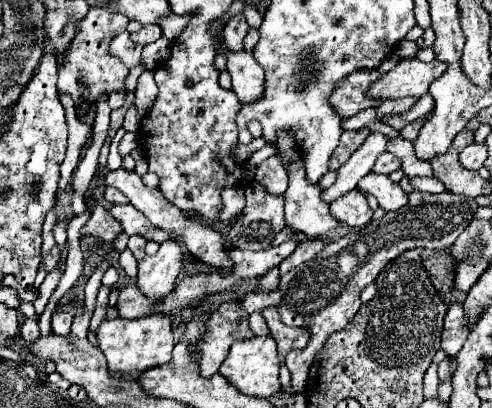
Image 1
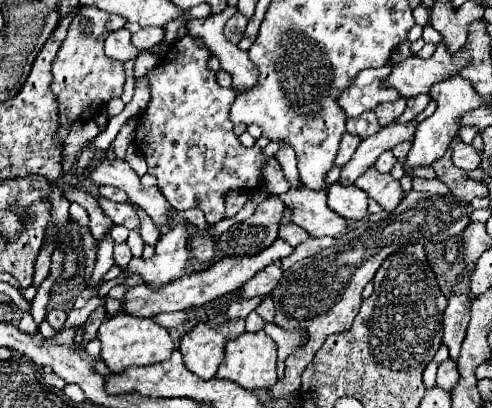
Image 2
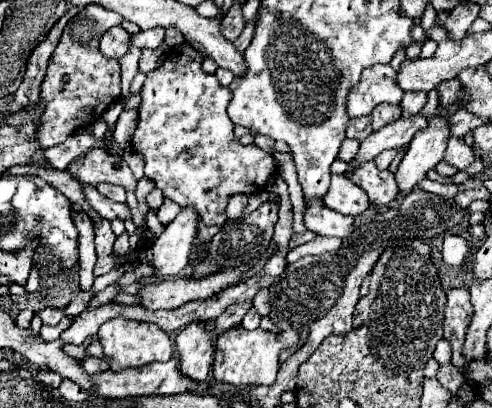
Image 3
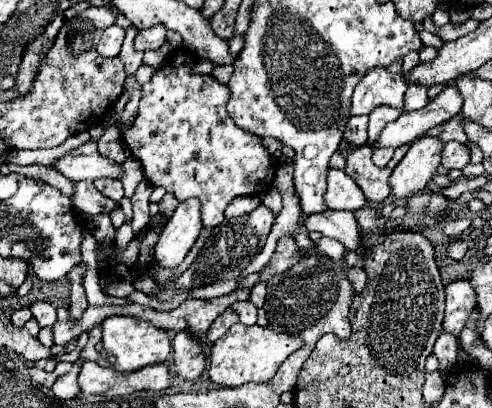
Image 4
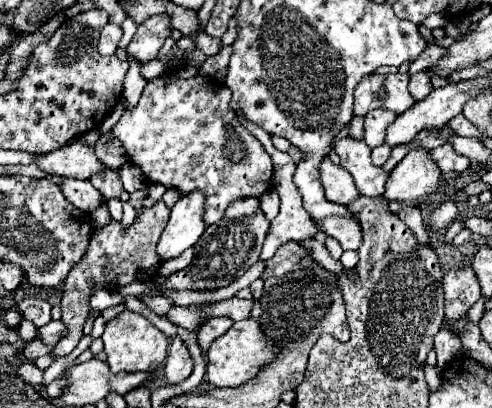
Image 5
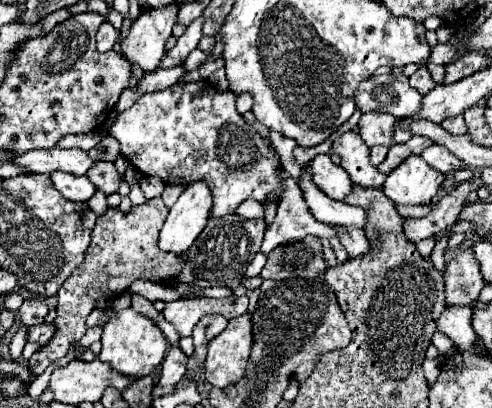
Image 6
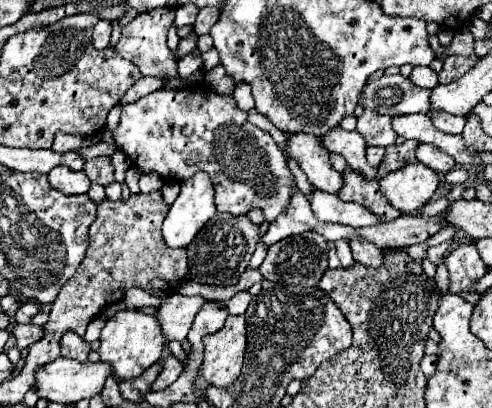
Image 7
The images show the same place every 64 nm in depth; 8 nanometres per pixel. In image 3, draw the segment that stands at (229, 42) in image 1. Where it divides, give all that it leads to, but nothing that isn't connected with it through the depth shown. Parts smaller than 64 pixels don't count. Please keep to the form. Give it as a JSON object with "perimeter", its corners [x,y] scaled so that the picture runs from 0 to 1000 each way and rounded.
{"perimeter":[[[476,5],[476,15],[459,34],[459,44],[451,49],[447,74],[451,74],[455,93],[467,98],[467,103],[476,103],[488,88],[488,78],[496,74],[496,44],[492,44],[492,25],[488,25],[484,5]]]}

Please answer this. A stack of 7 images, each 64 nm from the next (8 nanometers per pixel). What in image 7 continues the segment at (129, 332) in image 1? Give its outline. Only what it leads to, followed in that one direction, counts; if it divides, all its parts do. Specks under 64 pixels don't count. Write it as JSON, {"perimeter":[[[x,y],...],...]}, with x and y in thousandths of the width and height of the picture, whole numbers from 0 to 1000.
{"perimeter":[[[244,760],[236,775],[228,775],[215,799],[207,804],[203,824],[203,882],[228,892],[236,922],[244,931],[276,926],[297,902],[317,892],[333,858],[333,824],[325,814],[325,794],[313,775],[301,775],[285,760]]]}

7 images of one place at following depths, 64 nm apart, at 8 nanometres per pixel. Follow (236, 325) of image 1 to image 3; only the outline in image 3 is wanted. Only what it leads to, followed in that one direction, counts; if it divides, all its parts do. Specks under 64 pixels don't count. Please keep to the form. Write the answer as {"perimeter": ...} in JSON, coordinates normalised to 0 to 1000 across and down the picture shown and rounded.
{"perimeter":[[[402,789],[382,794],[358,828],[358,868],[366,873],[366,902],[394,931],[419,931],[435,892],[435,824]]]}

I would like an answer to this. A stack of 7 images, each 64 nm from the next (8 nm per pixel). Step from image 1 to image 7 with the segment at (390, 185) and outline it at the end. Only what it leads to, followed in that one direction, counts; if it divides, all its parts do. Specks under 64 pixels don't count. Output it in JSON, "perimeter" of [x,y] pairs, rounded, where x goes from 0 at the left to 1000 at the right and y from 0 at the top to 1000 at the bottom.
{"perimeter":[[[683,309],[654,338],[654,353],[663,358],[667,373],[683,373],[683,377],[699,382],[711,417],[736,422],[736,431],[748,441],[776,441],[768,431],[768,417],[744,397],[748,358],[744,358],[744,343],[724,319],[707,324],[707,319]]]}

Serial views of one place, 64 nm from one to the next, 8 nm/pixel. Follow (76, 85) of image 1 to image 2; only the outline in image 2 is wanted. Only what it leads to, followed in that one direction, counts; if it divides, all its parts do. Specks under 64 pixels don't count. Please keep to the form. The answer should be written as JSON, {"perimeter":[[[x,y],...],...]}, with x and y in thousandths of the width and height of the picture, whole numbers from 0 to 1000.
{"perimeter":[[[171,15],[163,20],[163,29],[150,39],[142,69],[138,69],[138,88],[126,108],[126,118],[118,123],[118,137],[110,142],[106,157],[106,225],[118,240],[122,255],[122,324],[114,338],[134,338],[146,294],[187,294],[195,289],[199,270],[228,240],[240,240],[248,230],[252,201],[256,201],[256,176],[252,176],[252,157],[240,147],[228,147],[211,132],[211,98],[220,88],[220,78],[244,74],[252,69],[256,49],[244,34],[220,34],[203,20],[187,20],[187,15]]]}

